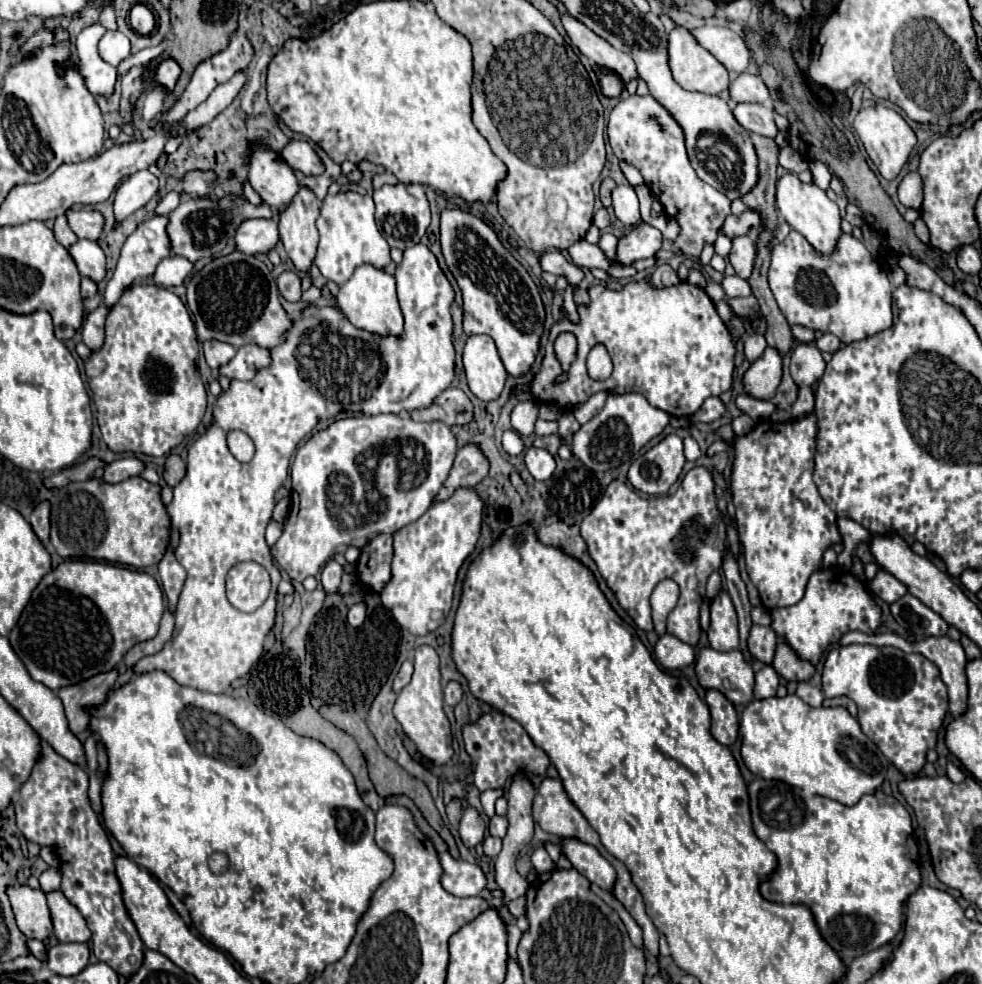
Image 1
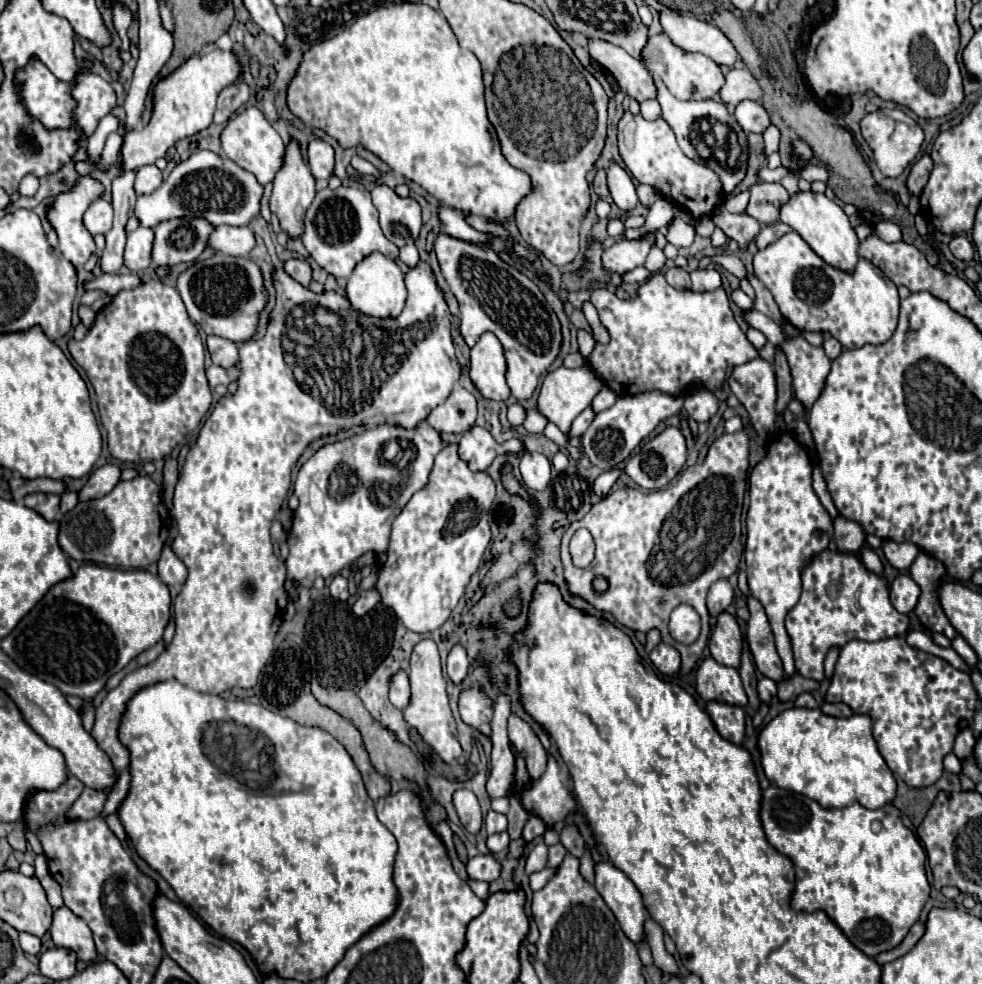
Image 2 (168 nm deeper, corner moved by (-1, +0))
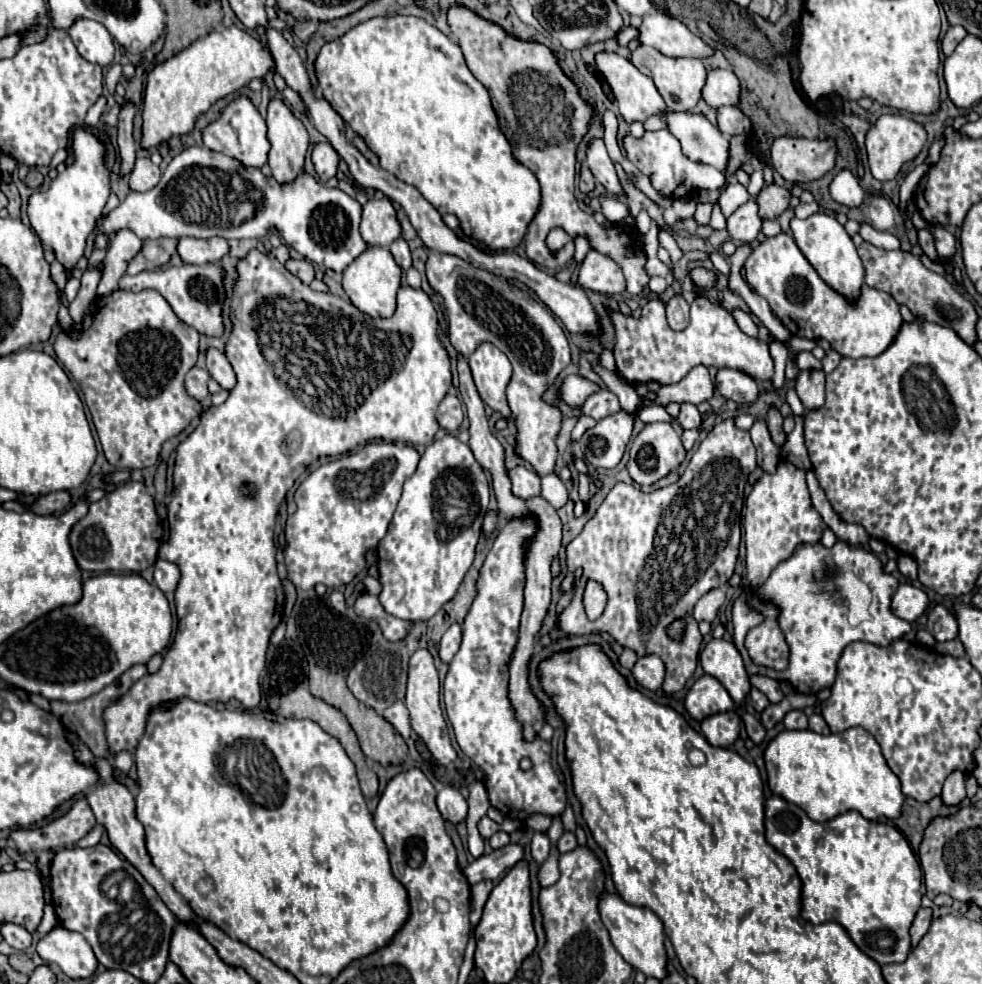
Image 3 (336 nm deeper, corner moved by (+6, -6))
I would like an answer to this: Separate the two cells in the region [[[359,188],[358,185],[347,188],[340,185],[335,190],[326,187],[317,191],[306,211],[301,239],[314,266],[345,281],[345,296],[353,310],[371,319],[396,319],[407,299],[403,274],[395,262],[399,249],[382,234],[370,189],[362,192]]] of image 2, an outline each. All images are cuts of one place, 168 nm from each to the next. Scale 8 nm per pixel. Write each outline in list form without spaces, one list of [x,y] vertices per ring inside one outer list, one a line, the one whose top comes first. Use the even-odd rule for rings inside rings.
[[[340,185],[335,190],[326,187],[317,191],[304,220],[305,231],[301,239],[312,264],[323,268],[339,281],[345,281],[358,263],[370,254],[379,252],[392,261],[399,257],[398,247],[382,234],[370,189],[362,192],[359,188],[358,185],[347,188]]]
[[[379,252],[366,256],[345,280],[345,296],[353,310],[371,319],[396,319],[402,313],[407,299],[407,289],[402,271],[395,261],[386,259]]]

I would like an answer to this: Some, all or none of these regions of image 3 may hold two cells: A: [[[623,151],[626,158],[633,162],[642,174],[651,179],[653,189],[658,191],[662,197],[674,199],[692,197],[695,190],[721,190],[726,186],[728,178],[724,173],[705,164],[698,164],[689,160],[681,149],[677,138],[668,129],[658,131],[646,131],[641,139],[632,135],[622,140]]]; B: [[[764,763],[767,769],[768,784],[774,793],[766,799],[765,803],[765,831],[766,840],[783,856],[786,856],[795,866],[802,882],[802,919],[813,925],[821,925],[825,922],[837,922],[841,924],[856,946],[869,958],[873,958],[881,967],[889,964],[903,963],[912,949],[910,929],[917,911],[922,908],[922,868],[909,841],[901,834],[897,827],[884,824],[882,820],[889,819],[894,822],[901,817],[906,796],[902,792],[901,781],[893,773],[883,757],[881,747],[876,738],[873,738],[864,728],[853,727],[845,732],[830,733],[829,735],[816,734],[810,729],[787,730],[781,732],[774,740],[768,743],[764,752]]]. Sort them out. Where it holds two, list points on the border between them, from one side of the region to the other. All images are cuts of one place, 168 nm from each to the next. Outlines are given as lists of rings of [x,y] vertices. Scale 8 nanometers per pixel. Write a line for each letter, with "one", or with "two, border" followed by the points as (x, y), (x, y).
A: one
B: two, border (774, 795), (795, 803), (815, 821), (826, 821), (851, 809), (867, 819), (881, 821)

